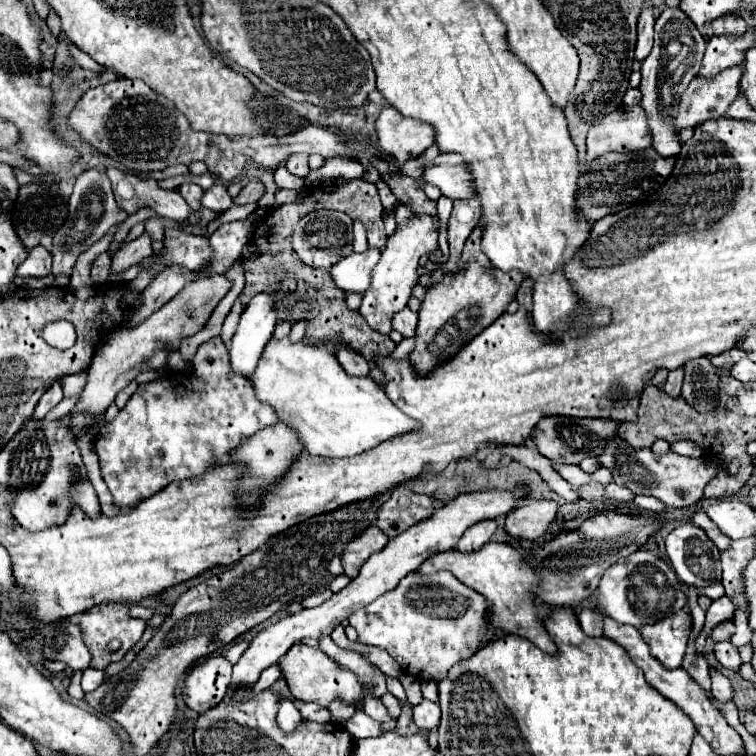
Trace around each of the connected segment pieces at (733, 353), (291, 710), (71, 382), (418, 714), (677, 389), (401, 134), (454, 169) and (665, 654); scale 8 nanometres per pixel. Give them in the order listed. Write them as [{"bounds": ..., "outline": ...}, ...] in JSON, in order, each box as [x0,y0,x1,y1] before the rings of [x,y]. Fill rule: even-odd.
[{"bounds":[711,347,745,369],"outline":[[[735,347],[735,349],[731,349],[731,351],[725,351],[725,353],[721,353],[721,355],[711,357],[711,363],[713,363],[715,367],[731,369],[731,367],[741,359],[741,357],[745,357],[745,351],[739,349],[739,347]]]},{"bounds":[277,697,303,733],"outline":[[[281,697],[281,707],[279,707],[279,713],[277,713],[277,723],[279,723],[281,731],[291,733],[291,731],[295,731],[295,727],[301,721],[303,721],[303,717],[297,711],[297,707],[293,705],[293,701],[287,699],[287,697]]]},{"bounds":[61,367,89,397],"outline":[[[89,367],[85,371],[81,371],[81,374],[67,375],[61,378],[61,385],[65,397],[79,394],[83,390],[87,381],[88,372]]]},{"bounds":[413,701,441,731],"outline":[[[421,701],[417,707],[413,707],[413,723],[419,731],[433,731],[439,725],[439,717],[441,717],[441,709],[439,703],[433,701]]]},{"bounds":[663,369,683,397],"outline":[[[681,369],[671,371],[669,377],[667,377],[667,383],[663,385],[665,393],[669,393],[671,397],[681,397],[681,379],[683,379],[683,371]]]},{"bounds":[377,107,435,165],"outline":[[[385,107],[377,119],[377,139],[379,147],[403,165],[435,145],[435,131],[429,123],[417,123],[417,119],[403,117],[395,107]]]},{"bounds":[423,153,475,199],"outline":[[[441,153],[429,167],[425,167],[423,181],[441,189],[449,199],[471,199],[475,189],[471,187],[471,173],[463,167],[463,157],[455,153]]]},{"bounds":[639,609,691,669],"outline":[[[681,609],[675,615],[669,615],[661,623],[653,623],[639,629],[645,643],[649,643],[651,655],[663,663],[667,669],[681,667],[685,645],[691,633],[691,615]]]}]

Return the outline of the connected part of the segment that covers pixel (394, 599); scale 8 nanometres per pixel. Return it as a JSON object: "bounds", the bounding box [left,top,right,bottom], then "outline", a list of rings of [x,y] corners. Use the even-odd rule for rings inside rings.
{"bounds":[351,571,487,681],"outline":[[[447,571],[435,575],[409,573],[399,587],[377,597],[351,615],[359,643],[385,649],[405,673],[421,681],[439,681],[463,659],[469,659],[487,633],[487,599],[465,587]]]}

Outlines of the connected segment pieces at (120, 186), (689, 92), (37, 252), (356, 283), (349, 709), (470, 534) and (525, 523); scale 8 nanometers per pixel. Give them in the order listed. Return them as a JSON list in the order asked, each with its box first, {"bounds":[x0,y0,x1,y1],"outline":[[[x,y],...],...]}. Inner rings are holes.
[{"bounds":[107,167,191,225],"outline":[[[113,167],[107,169],[107,175],[113,183],[118,206],[129,215],[141,208],[155,209],[161,217],[187,225],[191,209],[177,191],[161,189],[157,187],[157,181],[141,181],[137,175],[127,175]]]},{"bounds":[677,65,743,127],"outline":[[[735,65],[721,71],[715,79],[695,77],[681,95],[677,127],[695,127],[697,123],[725,115],[727,107],[739,95],[743,67]]]},{"bounds":[17,245,51,277],"outline":[[[41,245],[31,249],[25,263],[19,265],[17,275],[31,275],[31,277],[47,277],[47,275],[51,275],[51,253]]]},{"bounds":[329,247,379,293],"outline":[[[369,247],[363,253],[353,253],[329,271],[333,283],[345,293],[365,293],[371,285],[371,271],[379,261],[379,249]]]},{"bounds":[329,699,355,721],"outline":[[[337,699],[335,703],[329,705],[329,711],[333,715],[333,721],[347,721],[347,717],[351,717],[355,713],[355,707],[349,705],[349,703],[343,703],[341,699]]]},{"bounds":[455,519,497,553],"outline":[[[493,519],[483,521],[483,523],[475,523],[463,533],[463,537],[459,539],[455,549],[461,553],[473,553],[473,551],[481,549],[493,537],[495,529],[497,529],[497,521],[493,521]]]},{"bounds":[505,499,557,539],"outline":[[[531,499],[527,505],[513,509],[505,519],[505,531],[513,539],[539,539],[557,515],[557,503],[545,499]]]}]

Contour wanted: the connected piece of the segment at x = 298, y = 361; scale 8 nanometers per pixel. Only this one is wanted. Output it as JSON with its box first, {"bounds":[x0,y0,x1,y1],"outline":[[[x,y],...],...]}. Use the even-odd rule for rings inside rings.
{"bounds":[249,337,419,459],"outline":[[[271,337],[267,347],[263,349],[263,355],[259,359],[257,369],[253,371],[249,379],[251,387],[255,389],[257,401],[269,405],[275,409],[277,417],[287,423],[287,427],[293,427],[299,435],[303,447],[311,455],[327,457],[327,459],[341,459],[341,457],[353,457],[357,453],[369,451],[377,447],[383,441],[389,441],[395,435],[413,431],[419,427],[419,423],[411,417],[407,417],[403,411],[399,411],[385,395],[385,391],[371,379],[371,377],[351,377],[339,367],[337,357],[329,351],[325,343],[309,343],[309,341],[289,341]]]}

